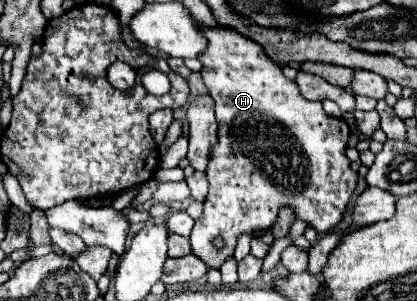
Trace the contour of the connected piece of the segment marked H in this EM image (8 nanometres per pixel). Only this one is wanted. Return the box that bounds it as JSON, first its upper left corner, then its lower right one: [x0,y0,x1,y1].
[191,26,357,268]

